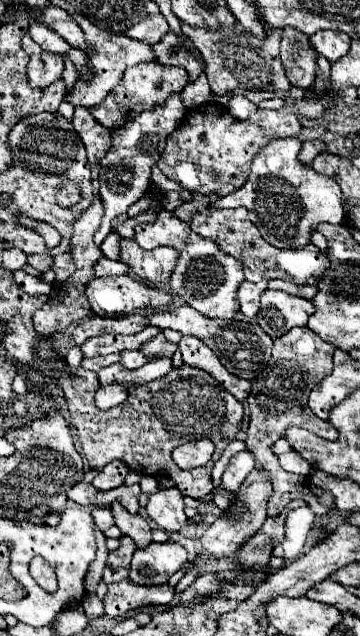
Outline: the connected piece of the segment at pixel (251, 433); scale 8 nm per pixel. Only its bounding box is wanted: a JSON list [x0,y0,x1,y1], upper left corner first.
[246,328,338,516]

